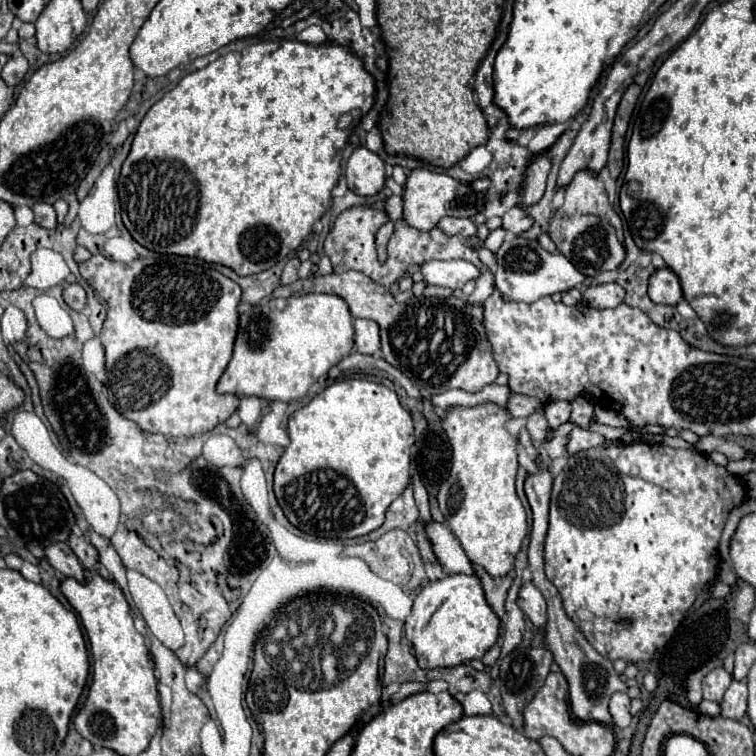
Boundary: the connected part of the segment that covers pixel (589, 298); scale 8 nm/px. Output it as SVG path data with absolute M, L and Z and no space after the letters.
M601 283L601 285L591 285L583 293L583 301L593 307L593 309L611 309L621 305L625 299L625 289L617 283Z

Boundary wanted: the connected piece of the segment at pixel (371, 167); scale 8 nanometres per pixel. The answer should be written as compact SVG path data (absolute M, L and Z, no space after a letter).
M365 147L353 149L347 167L345 179L353 193L357 195L377 195L385 187L385 163Z

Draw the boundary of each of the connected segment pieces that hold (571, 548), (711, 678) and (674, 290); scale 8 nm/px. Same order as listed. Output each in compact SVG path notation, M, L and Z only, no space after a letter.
M631 443L625 447L595 447L569 457L567 467L559 473L553 483L551 504L549 510L549 533L545 539L545 575L547 579L559 589L563 597L563 607L567 615L573 619L575 625L583 631L587 641L607 659L625 659L625 661L649 661L657 649L665 647L665 643L673 637L677 625L681 623L685 613L695 603L699 591L703 591L711 577L717 577L719 565L719 539L727 521L727 515L733 507L743 503L747 489L739 477L733 477L725 467L715 465L707 455L687 451L687 449L673 449L665 445L651 445L651 443Z
M713 669L709 675L705 675L703 679L703 697L707 701L715 701L721 703L723 695L727 691L727 687L731 685L733 677L725 671L725 669Z
M667 267L657 269L657 273L649 279L649 297L659 305L671 305L671 307L685 301L679 277Z

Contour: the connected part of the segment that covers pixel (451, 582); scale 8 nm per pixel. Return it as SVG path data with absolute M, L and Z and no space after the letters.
M449 575L445 579L439 579L435 583L425 585L413 603L413 611L405 621L405 637L413 645L413 653L417 657L417 663L423 669L435 669L435 667L455 667L459 663L471 661L471 659L483 659L483 655L495 645L499 637L499 617L493 611L493 607L485 599L483 585L477 575Z

